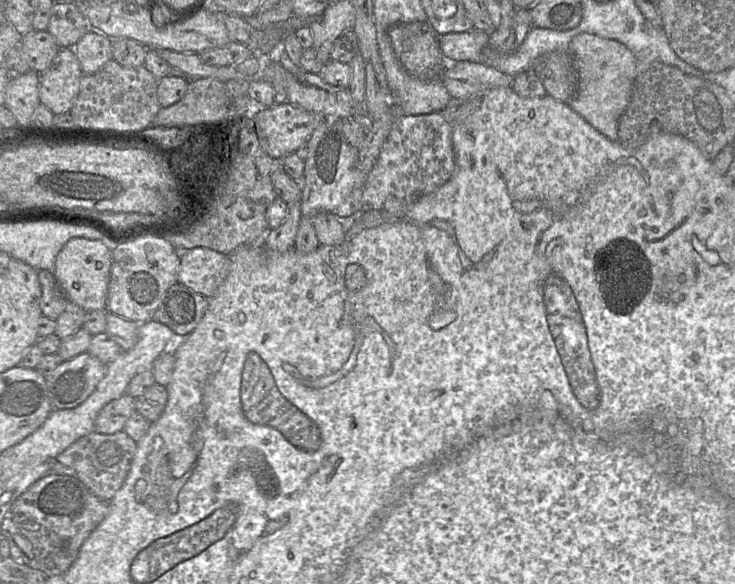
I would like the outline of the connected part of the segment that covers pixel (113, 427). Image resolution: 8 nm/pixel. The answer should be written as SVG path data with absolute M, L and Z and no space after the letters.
M123 394L99 411L95 419L95 432L114 434L123 431L126 421L135 413L137 413L135 398Z

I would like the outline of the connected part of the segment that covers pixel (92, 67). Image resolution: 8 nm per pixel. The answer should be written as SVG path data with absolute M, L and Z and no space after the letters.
M90 28L73 49L83 75L97 72L106 62L113 59L112 39L97 28Z

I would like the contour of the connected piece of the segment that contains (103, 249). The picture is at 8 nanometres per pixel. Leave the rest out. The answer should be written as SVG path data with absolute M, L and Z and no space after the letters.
M86 238L70 239L58 253L54 274L69 302L86 312L106 309L111 270L111 244Z

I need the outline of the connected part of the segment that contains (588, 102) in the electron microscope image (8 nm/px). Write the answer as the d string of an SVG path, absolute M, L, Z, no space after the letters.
M589 33L575 36L569 52L578 75L577 91L569 106L609 140L618 141L618 120L632 96L637 58L624 44Z

